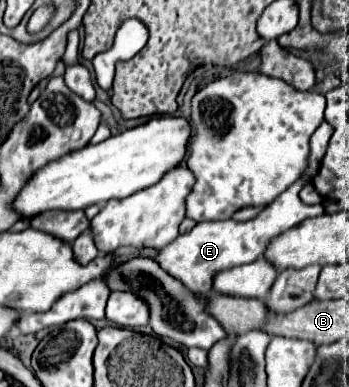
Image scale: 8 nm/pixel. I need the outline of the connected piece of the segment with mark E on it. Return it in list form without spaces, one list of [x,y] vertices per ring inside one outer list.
[[[321,123],[319,129],[311,135],[307,167],[301,173],[301,177],[289,187],[289,191],[283,191],[283,195],[279,195],[271,205],[263,207],[261,213],[255,219],[249,219],[249,221],[227,219],[227,221],[203,221],[203,223],[197,223],[189,233],[183,233],[177,239],[173,239],[173,243],[157,249],[153,261],[157,261],[161,265],[161,269],[167,271],[171,277],[179,279],[189,291],[205,295],[205,293],[209,293],[213,289],[213,279],[215,279],[217,273],[221,273],[225,269],[231,269],[231,267],[239,267],[239,265],[257,261],[259,257],[263,257],[269,239],[273,239],[275,235],[295,227],[303,219],[323,215],[325,213],[323,203],[305,205],[299,199],[299,191],[317,173],[317,167],[321,163],[321,155],[325,155],[325,147],[329,143],[329,135],[333,135],[333,127],[329,127],[329,123]]]

